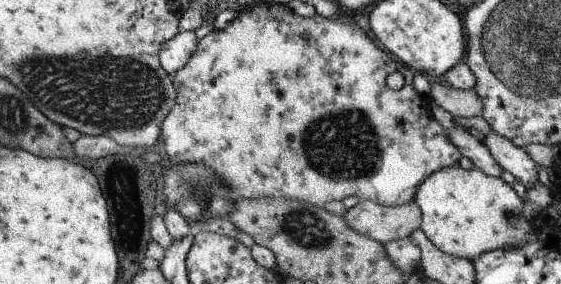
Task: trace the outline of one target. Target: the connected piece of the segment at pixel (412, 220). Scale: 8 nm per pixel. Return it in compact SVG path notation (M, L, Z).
M359 201L343 214L345 226L381 244L409 237L420 228L421 212L413 201L386 207L371 201Z

